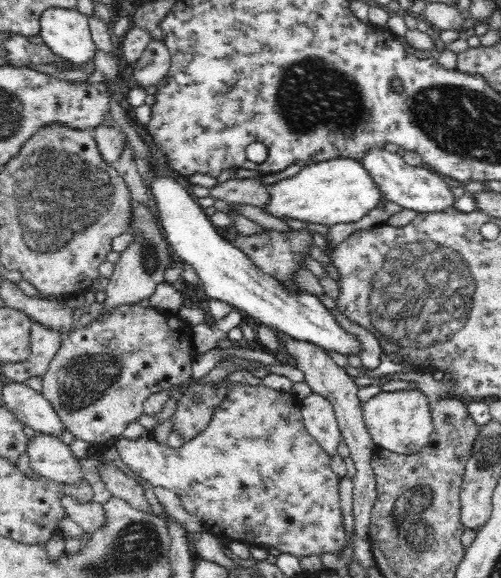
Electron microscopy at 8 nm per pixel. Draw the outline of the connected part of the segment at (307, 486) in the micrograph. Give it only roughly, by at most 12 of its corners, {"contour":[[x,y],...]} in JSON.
{"contour":[[233,383],[179,448],[119,437],[204,530],[347,545],[332,457],[290,391]]}

